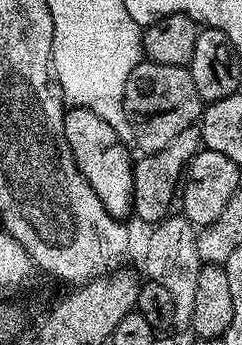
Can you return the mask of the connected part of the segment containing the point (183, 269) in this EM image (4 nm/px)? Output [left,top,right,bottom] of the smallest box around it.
[143,216,201,327]

